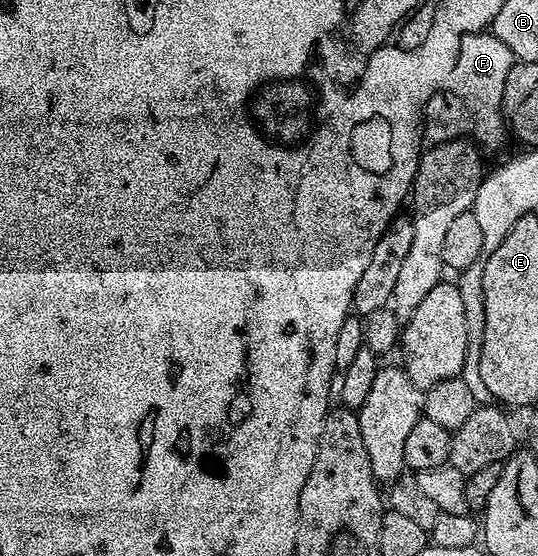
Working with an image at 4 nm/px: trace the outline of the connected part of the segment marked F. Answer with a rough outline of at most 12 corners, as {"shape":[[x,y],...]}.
{"shape":[[493,32],[464,36],[426,102],[431,143],[508,138],[514,53]]}

